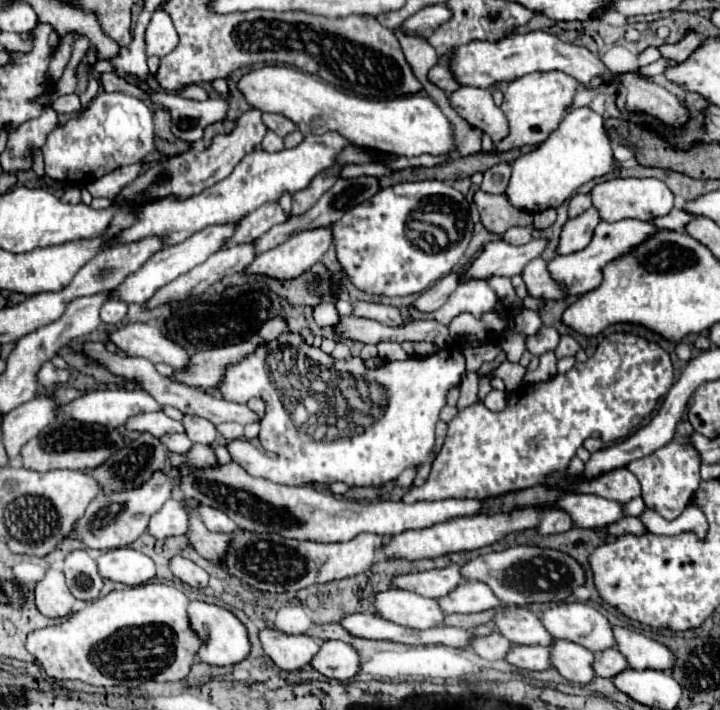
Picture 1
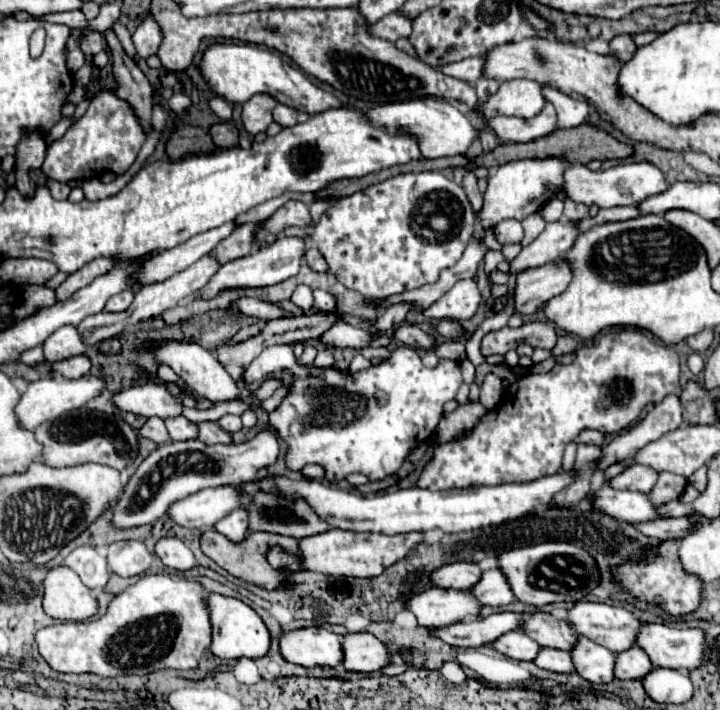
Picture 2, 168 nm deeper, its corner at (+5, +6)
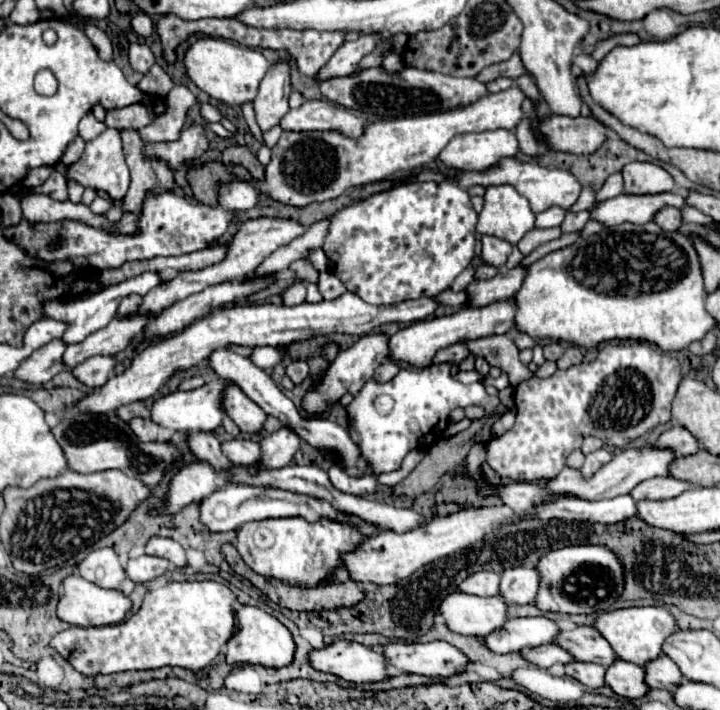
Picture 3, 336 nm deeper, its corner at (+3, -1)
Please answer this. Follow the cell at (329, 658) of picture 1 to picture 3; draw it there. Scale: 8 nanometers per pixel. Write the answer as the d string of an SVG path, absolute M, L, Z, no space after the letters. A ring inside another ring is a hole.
M433 640L427 644L387 644L383 648L391 666L407 674L423 674L433 678L449 678L461 674L469 656L457 646L445 640Z

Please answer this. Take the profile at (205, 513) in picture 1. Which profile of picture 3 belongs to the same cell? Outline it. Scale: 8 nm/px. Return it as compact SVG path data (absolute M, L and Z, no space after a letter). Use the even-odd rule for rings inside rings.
M291 516L291 518L269 518L269 520L243 524L237 530L235 548L245 560L245 564L251 566L257 574L263 574L267 578L277 578L283 584L313 588L317 584L327 582L333 576L333 570L343 566L343 556L347 552L353 552L365 538L367 536L361 536L357 528L349 528L349 524L337 524L337 520L317 520L317 524L309 524L307 520L301 520L299 516Z

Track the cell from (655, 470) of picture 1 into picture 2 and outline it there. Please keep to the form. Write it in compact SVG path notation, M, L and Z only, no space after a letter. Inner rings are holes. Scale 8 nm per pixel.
M659 473L659 481L655 483L655 489L651 489L651 493L647 493L647 497L651 497L651 501L655 501L655 505L665 505L673 499L679 499L685 485L687 485L685 477L679 477L675 473Z

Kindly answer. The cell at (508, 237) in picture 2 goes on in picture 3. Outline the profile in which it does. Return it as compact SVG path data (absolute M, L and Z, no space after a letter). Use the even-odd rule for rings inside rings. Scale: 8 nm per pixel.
M483 236L483 264L489 264L493 268L503 268L513 246L501 238L495 238L495 236Z

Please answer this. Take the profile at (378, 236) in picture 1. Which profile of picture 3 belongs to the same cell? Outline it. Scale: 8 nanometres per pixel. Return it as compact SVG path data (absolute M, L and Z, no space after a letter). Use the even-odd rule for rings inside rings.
M411 182L373 194L333 214L323 250L329 258L329 272L333 272L349 292L369 304L399 304L415 298L433 298L451 286L475 254L475 224L477 212L473 210L471 198L457 184Z

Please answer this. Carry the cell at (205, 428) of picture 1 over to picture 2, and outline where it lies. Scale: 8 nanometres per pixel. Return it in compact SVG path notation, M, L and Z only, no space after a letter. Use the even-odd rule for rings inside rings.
M203 421L199 423L199 441L213 445L213 443L231 443L231 435L225 433L215 421Z

